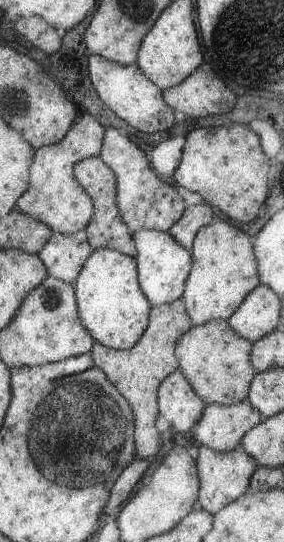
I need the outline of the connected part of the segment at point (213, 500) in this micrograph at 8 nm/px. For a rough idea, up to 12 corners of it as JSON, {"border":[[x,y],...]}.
{"border":[[197,446],[197,507],[213,515],[248,492],[258,464]]}

